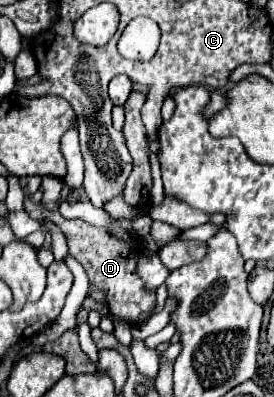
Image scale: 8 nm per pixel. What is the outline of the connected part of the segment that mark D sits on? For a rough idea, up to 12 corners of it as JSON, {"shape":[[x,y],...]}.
{"shape":[[24,197],[32,219],[61,227],[113,315],[141,323],[155,307],[135,273],[137,245]]}

